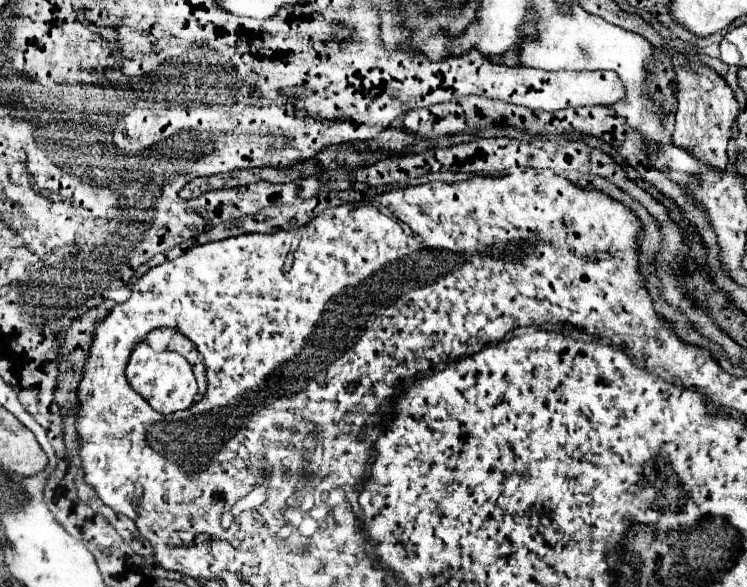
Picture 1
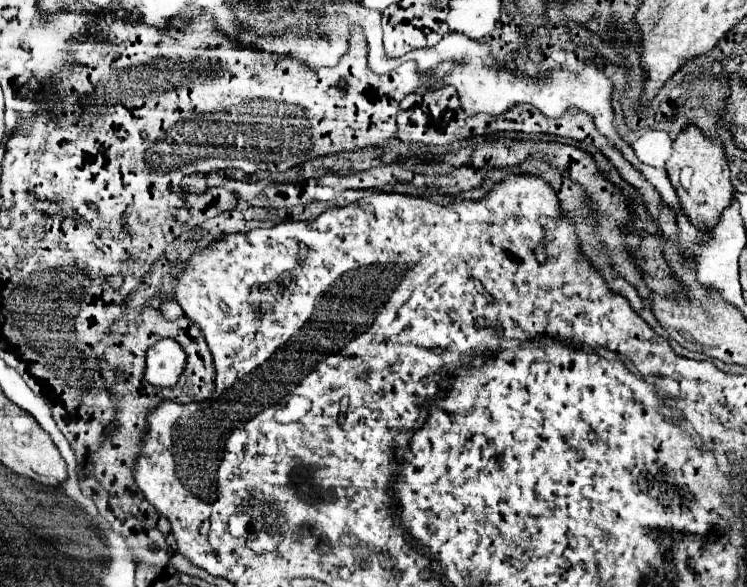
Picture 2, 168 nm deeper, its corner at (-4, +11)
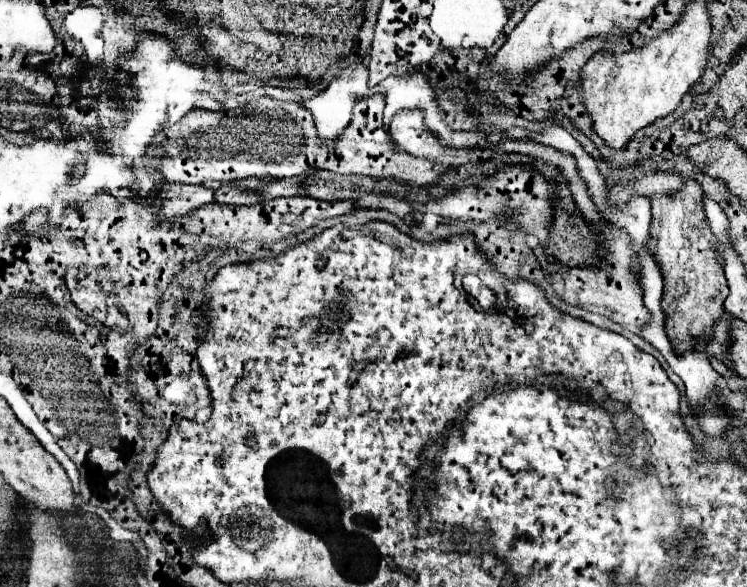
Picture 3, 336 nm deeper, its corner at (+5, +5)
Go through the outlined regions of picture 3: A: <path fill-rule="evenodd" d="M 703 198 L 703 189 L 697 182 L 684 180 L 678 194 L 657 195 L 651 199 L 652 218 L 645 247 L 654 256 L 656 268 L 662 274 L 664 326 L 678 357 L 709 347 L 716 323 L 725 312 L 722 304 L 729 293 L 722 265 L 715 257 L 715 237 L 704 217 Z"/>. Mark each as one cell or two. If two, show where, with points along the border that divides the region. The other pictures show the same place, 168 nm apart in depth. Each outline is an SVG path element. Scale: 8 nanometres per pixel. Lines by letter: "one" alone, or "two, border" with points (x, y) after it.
A: one

